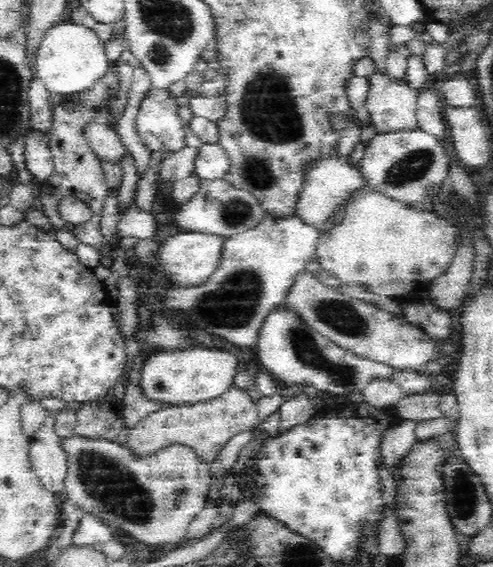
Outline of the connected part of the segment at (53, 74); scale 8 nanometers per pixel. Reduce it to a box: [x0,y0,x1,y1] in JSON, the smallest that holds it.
[31,19,110,95]

